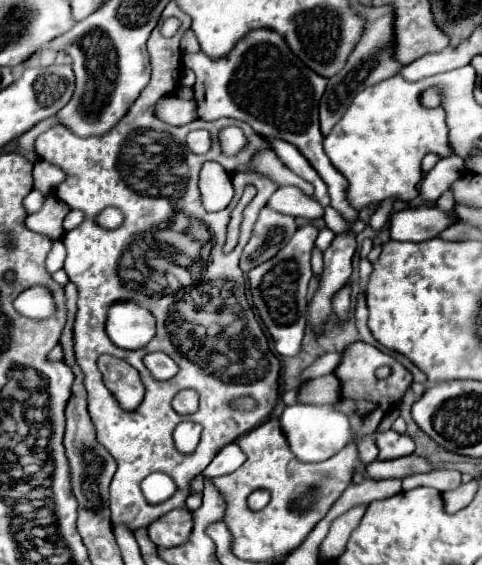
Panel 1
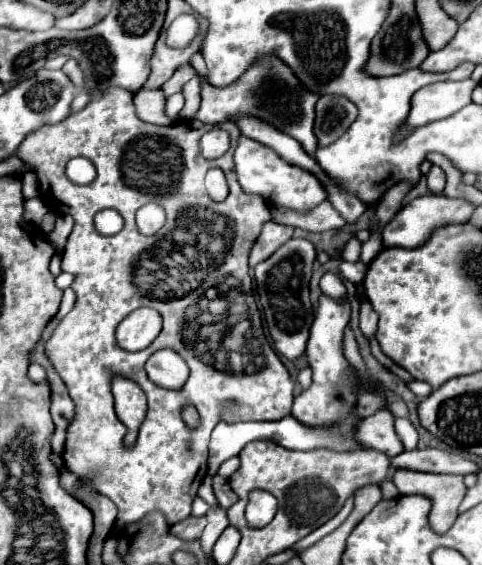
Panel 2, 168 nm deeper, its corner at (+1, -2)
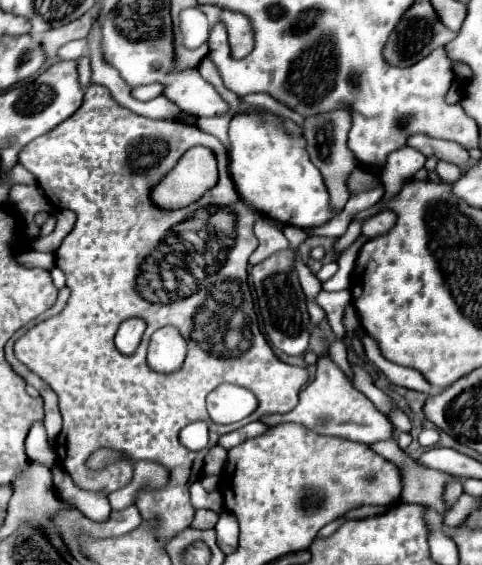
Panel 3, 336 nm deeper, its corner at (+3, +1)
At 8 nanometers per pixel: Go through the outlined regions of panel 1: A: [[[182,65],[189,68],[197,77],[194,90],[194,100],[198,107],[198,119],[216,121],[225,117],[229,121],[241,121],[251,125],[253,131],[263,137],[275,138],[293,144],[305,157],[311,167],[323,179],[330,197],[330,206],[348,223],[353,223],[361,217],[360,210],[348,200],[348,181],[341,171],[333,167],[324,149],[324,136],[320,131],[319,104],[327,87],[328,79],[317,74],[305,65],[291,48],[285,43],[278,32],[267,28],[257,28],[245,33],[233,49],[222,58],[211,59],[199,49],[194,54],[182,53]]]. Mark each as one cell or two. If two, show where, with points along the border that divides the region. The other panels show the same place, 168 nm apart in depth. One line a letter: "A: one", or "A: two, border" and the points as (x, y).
A: one

